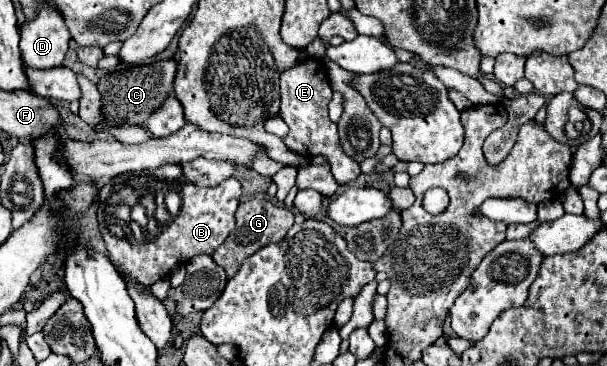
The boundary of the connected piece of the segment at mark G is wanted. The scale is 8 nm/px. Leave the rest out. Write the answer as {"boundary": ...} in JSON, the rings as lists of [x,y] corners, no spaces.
{"boundary":[[[246,200],[238,206],[236,212],[236,228],[234,232],[230,232],[230,236],[224,240],[224,244],[220,244],[214,250],[212,260],[218,262],[218,266],[222,266],[226,270],[228,276],[234,276],[242,264],[244,258],[252,256],[256,250],[260,250],[262,246],[270,244],[270,242],[280,242],[284,240],[284,234],[288,232],[288,228],[294,224],[294,214],[292,210],[284,208],[284,206],[276,206],[270,200]]]}

